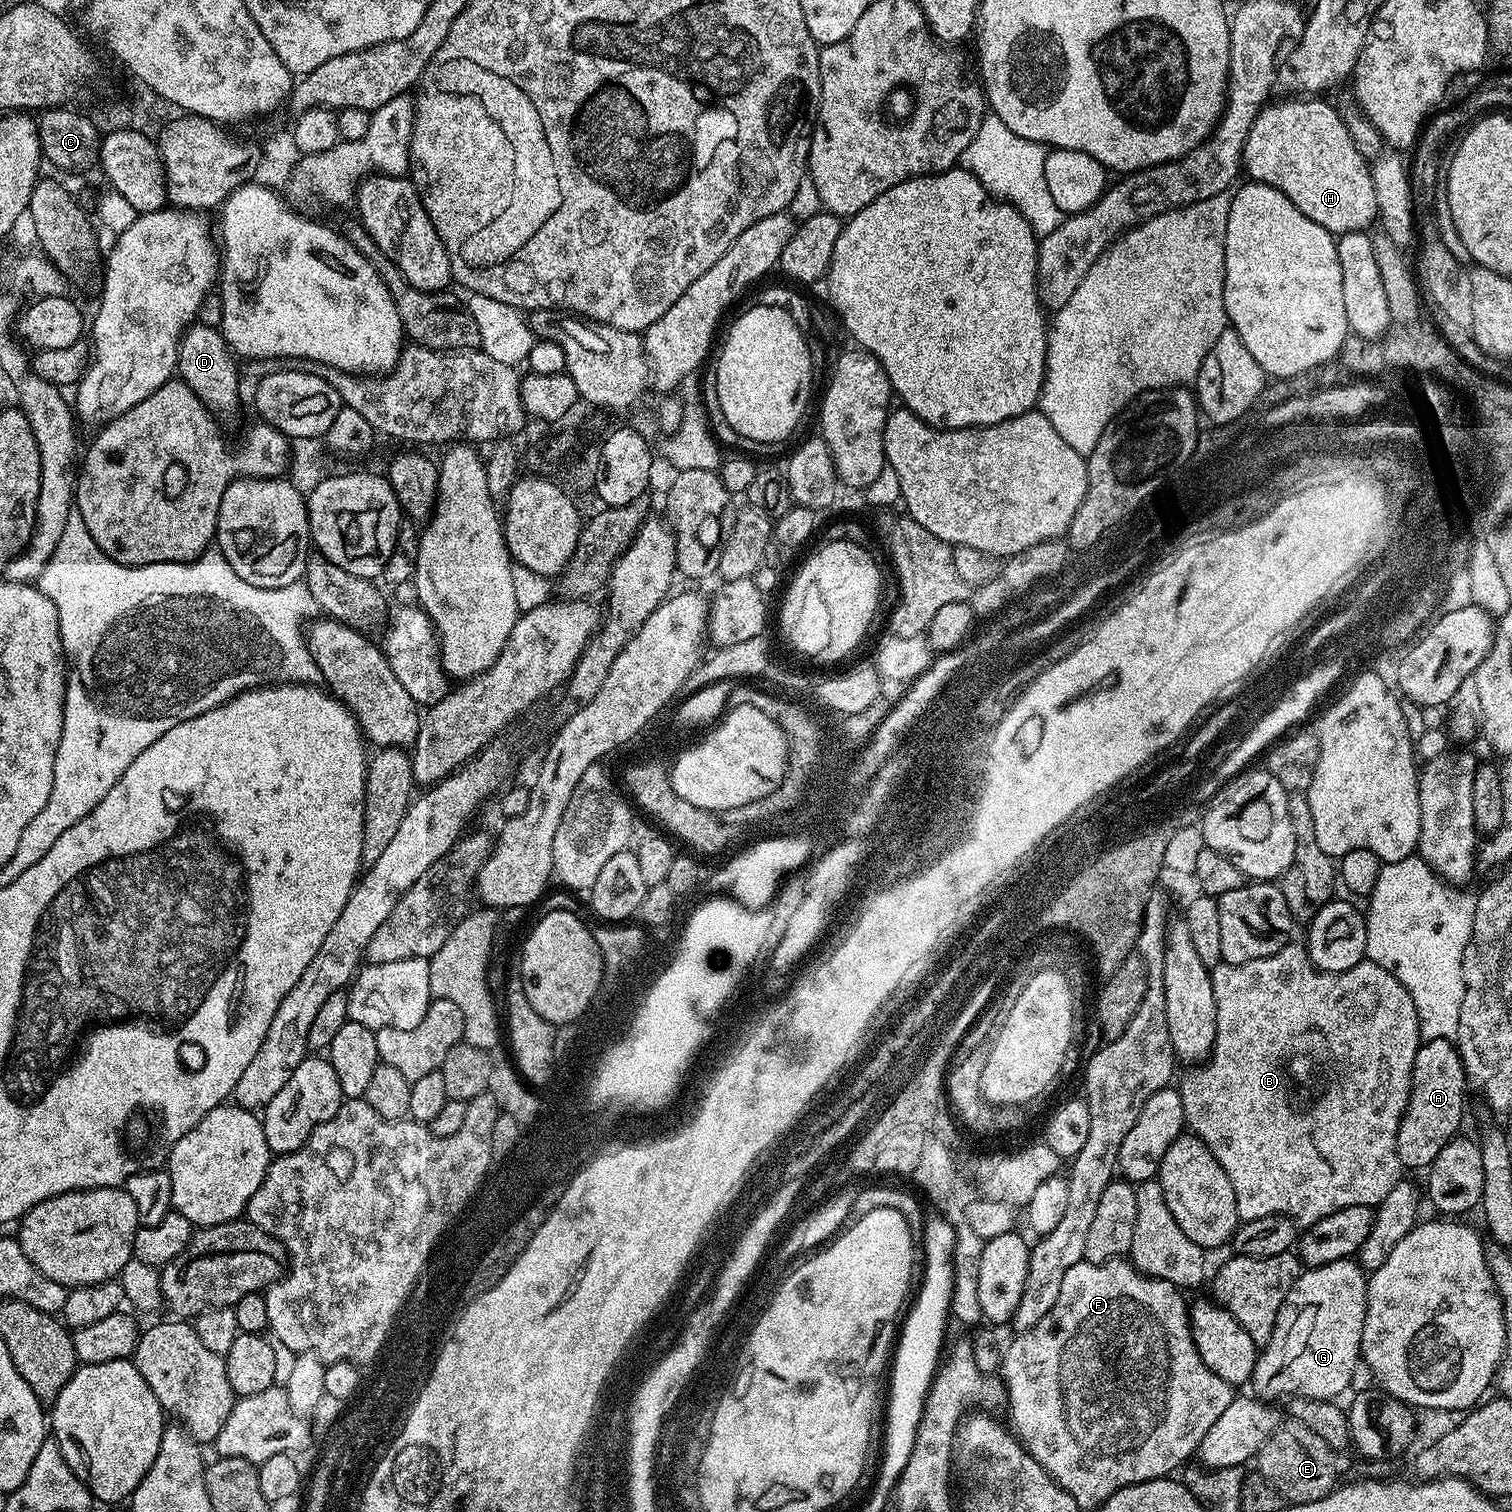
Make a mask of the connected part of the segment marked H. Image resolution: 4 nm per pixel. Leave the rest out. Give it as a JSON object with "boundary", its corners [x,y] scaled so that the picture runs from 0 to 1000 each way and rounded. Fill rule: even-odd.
{"boundary":[[[849,65],[852,66],[847,66],[839,67],[834,71],[832,78],[829,78],[829,83],[827,83],[827,89],[824,91],[824,97],[823,97],[823,105],[821,106],[822,113],[825,114],[825,118],[826,120],[837,122],[837,123],[843,123],[843,126],[848,126],[848,128],[851,128],[851,131],[853,131],[853,134],[856,134],[856,136],[858,136],[858,139],[861,139],[861,142],[864,142],[864,144],[866,144],[866,147],[872,147],[872,149],[876,151],[878,153],[886,155],[888,153],[901,153],[907,151],[907,148],[911,147],[910,142],[910,132],[909,131],[909,120],[907,120],[907,112],[905,106],[902,106],[901,102],[898,102],[897,97],[893,90],[893,87],[888,82],[888,78],[883,71],[880,71],[876,65]]]}

